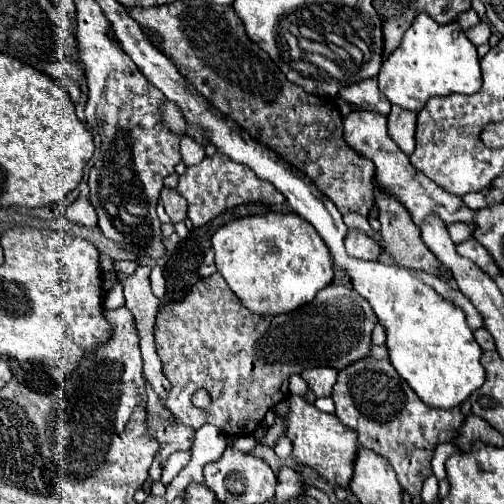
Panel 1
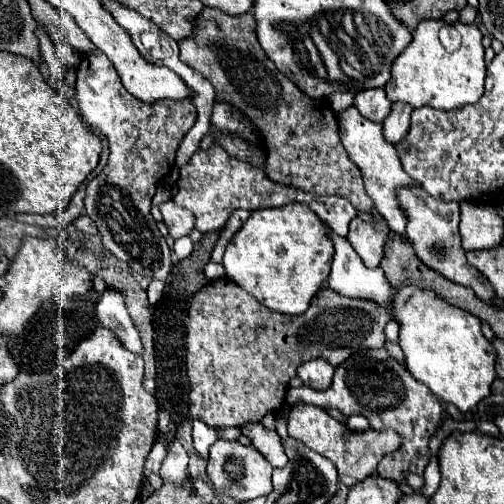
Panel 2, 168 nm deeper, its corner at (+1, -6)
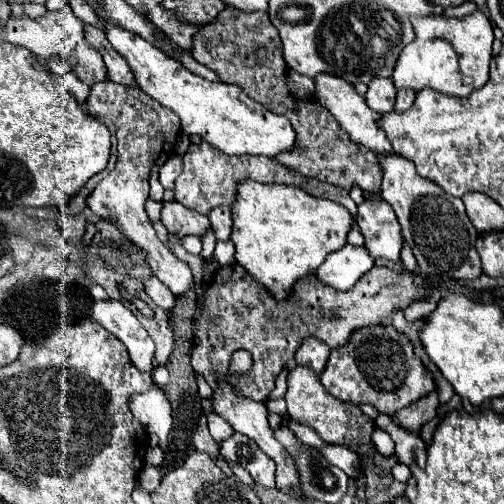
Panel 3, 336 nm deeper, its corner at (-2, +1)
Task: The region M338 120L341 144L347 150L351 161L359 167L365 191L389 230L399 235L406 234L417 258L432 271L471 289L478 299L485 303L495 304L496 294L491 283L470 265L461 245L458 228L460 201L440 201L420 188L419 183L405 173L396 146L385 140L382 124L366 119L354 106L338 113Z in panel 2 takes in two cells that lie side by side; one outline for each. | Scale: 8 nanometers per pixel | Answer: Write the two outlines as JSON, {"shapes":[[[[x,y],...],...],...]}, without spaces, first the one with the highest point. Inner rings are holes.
{"shapes":[[[[350,106],[338,113],[341,144],[349,157],[362,173],[365,191],[373,200],[375,209],[389,226],[389,230],[404,235],[407,227],[407,215],[399,204],[397,193],[404,188],[418,187],[419,183],[405,173],[396,146],[388,143],[383,135],[382,124],[363,117],[356,107]]],[[[404,188],[397,193],[399,204],[407,215],[406,237],[411,241],[420,262],[437,271],[454,283],[459,283],[475,292],[478,299],[488,304],[495,304],[496,294],[480,271],[472,267],[466,258],[466,251],[461,245],[458,225],[460,225],[460,201],[440,201],[431,197],[423,188]]]]}

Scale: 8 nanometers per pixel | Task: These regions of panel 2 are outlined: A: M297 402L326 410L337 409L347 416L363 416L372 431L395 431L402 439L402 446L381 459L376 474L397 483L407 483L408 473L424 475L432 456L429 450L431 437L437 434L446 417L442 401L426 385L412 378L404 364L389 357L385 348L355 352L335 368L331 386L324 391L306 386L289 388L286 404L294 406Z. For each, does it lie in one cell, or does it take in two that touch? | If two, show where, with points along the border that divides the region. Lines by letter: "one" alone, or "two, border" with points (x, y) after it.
A: one

